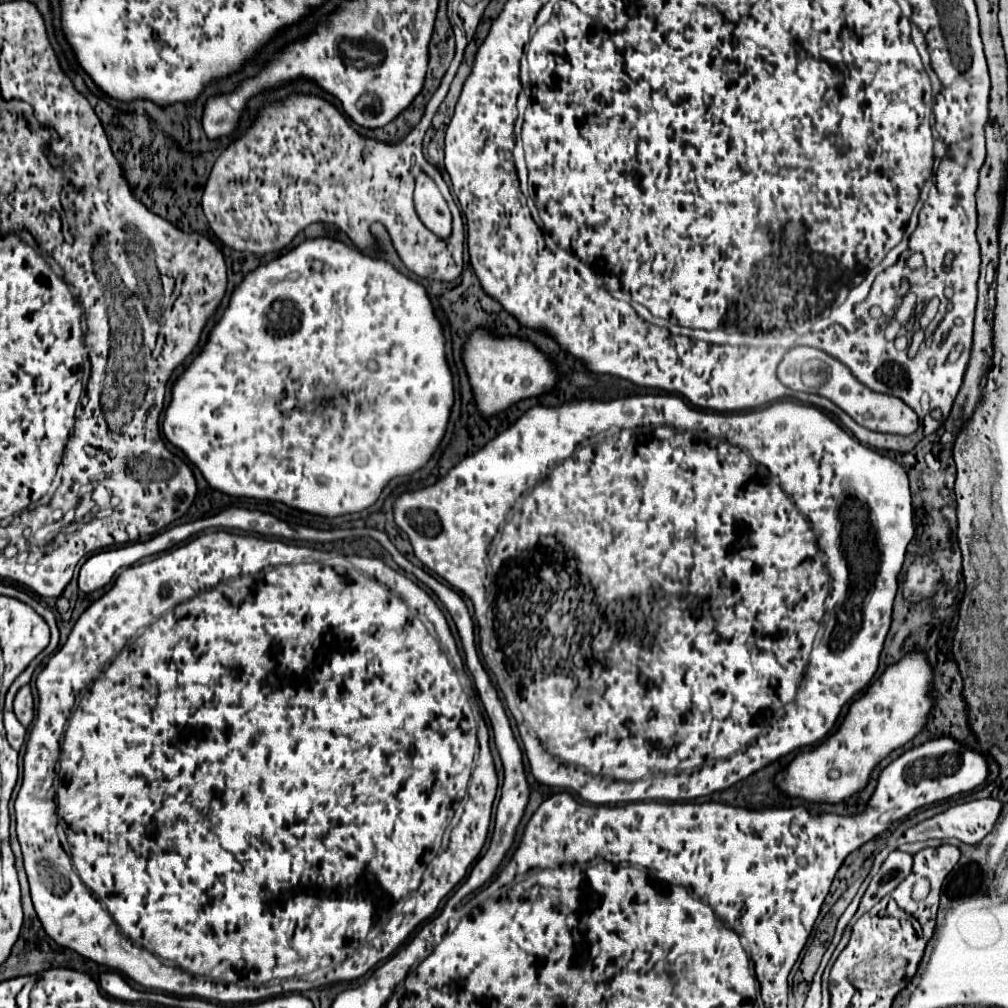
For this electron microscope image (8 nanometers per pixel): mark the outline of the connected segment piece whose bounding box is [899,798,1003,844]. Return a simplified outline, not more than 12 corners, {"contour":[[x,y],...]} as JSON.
{"contour":[[1003,804],[953,806],[907,830],[899,842],[957,838],[979,844]]}

